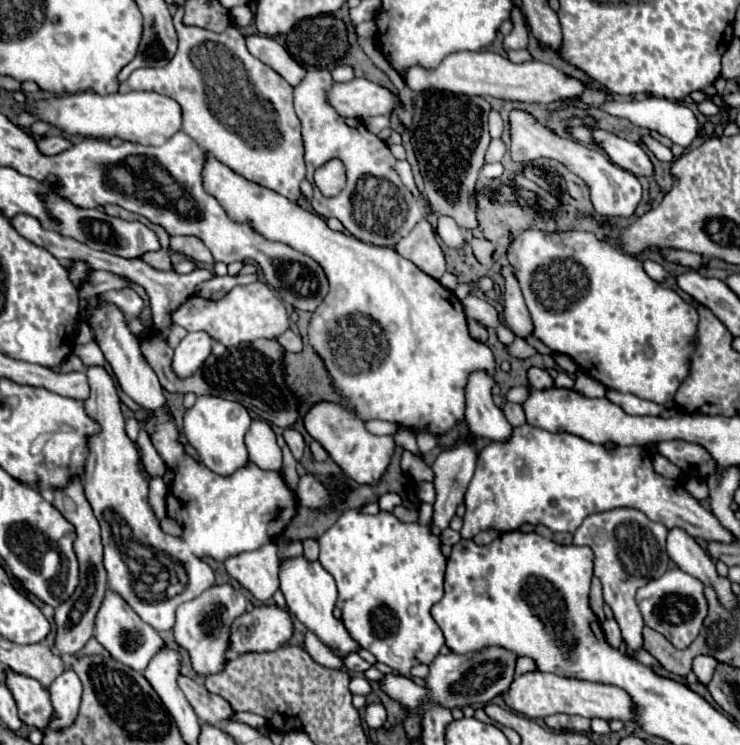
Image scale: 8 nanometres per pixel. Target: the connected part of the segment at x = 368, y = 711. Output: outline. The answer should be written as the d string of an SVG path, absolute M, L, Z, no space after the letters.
M371 702L365 706L365 722L369 728L381 728L387 722L387 714L381 702Z

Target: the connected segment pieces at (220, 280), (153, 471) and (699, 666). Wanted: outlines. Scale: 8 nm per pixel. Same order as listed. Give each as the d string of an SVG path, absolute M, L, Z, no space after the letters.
M213 276L211 280L201 282L201 284L195 288L195 296L207 298L207 300L219 300L219 298L223 298L233 286L237 286L237 284L239 284L237 276Z
M141 428L139 430L139 438L137 438L137 446L141 448L141 462L143 462L143 468L149 476L163 476L167 466L165 462L161 460L161 456L157 454L157 450L153 448L151 440L149 440L149 434Z
M699 654L695 660L693 660L693 672L697 674L697 678L707 684L709 678L713 676L713 670L715 670L715 664L717 660L713 656L707 656L707 654Z

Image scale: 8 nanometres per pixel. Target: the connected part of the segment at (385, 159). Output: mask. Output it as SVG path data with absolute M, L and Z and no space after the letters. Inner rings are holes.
M311 68L307 70L305 80L295 86L295 110L303 124L303 142L305 142L305 164L307 164L307 180L313 182L315 168L323 166L329 158L343 160L347 168L347 186L335 198L325 198L319 188L313 188L313 210L323 216L335 216L355 238L375 244L375 246L389 246L393 248L405 234L413 230L413 226L423 218L423 208L419 206L417 198L405 188L401 178L395 172L395 158L389 146L371 134L365 124L357 118L341 116L327 100L327 92L331 90L331 74L327 70ZM405 212L405 220L399 230L399 214Z

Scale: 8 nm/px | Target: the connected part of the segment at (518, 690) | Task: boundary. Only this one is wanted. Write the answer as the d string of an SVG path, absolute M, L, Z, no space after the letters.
M539 670L533 672L525 672L521 676L515 676L515 680L511 682L509 690L503 692L503 700L509 708L513 708L515 712L527 716L527 718L545 718L549 714L579 714L585 718L619 718L619 720L633 720L633 704L629 694L625 694L625 690L617 688L617 686L609 686L609 684L593 684L593 682L585 682L585 680L575 680L575 678L565 678L565 676L557 676L557 674L545 674Z

